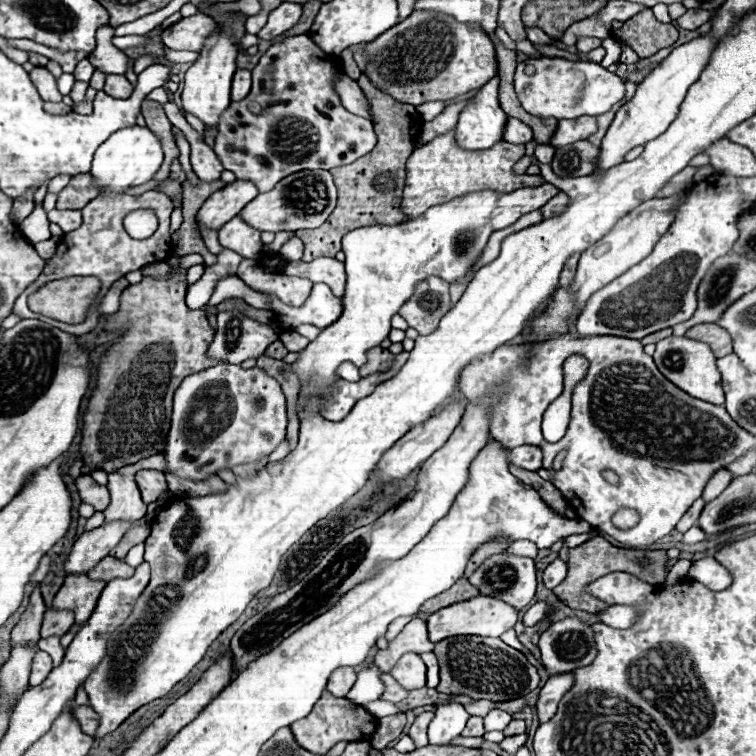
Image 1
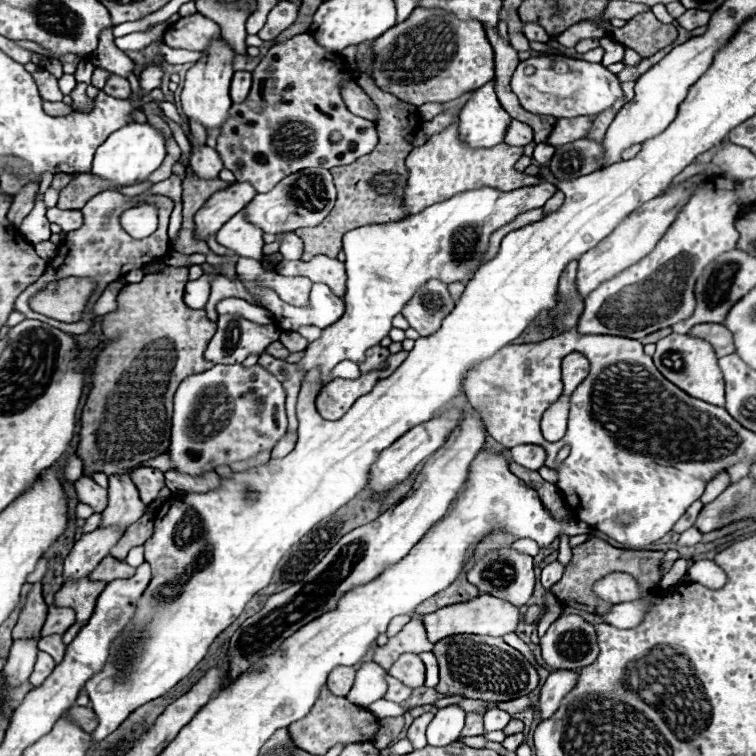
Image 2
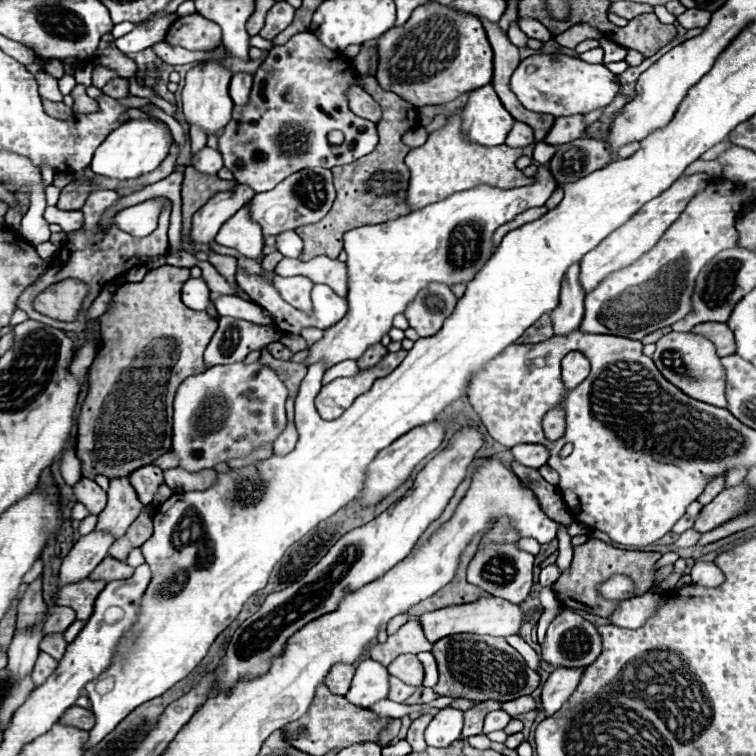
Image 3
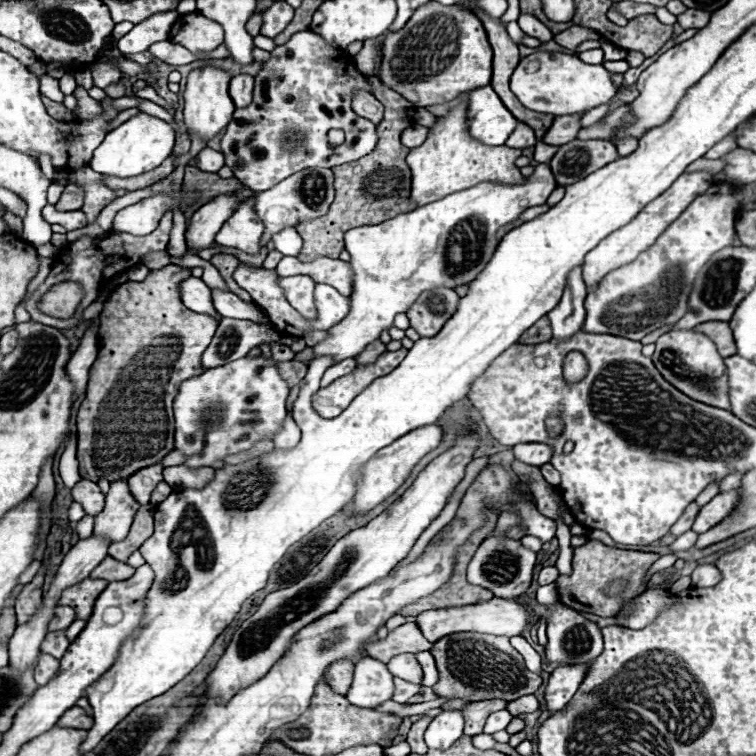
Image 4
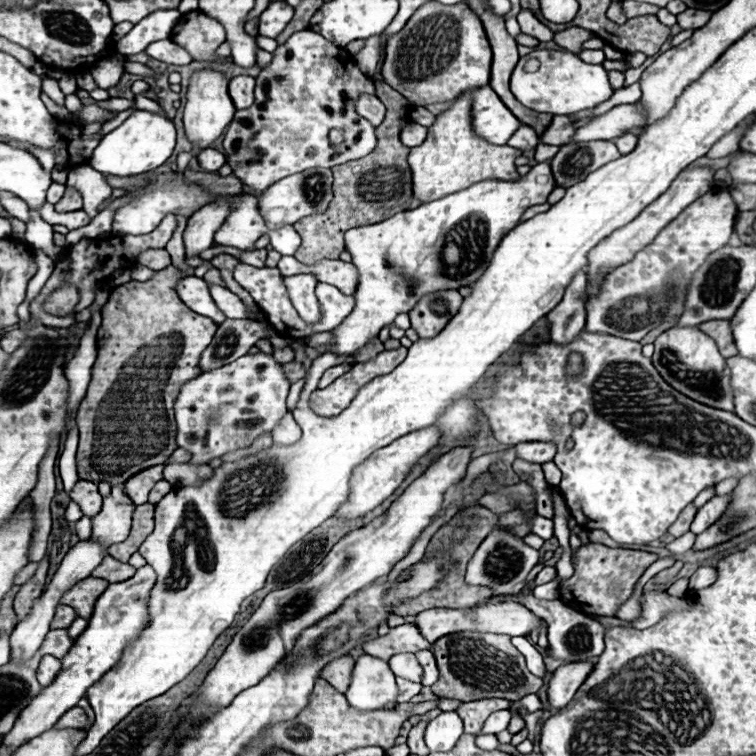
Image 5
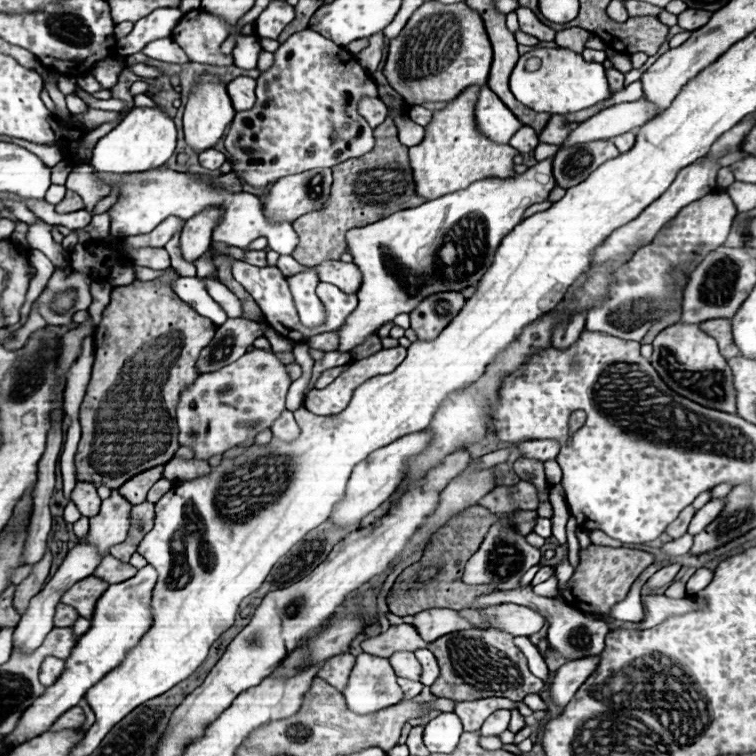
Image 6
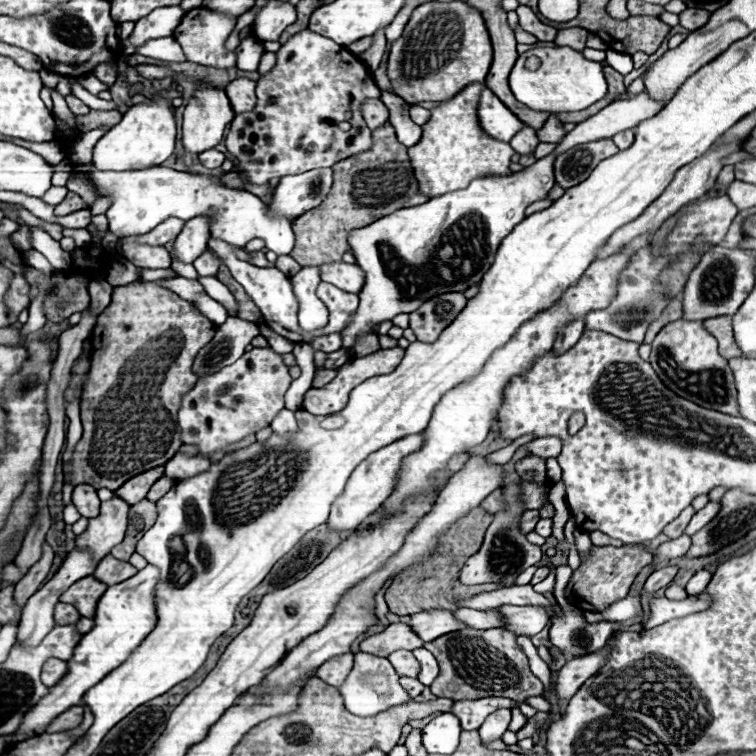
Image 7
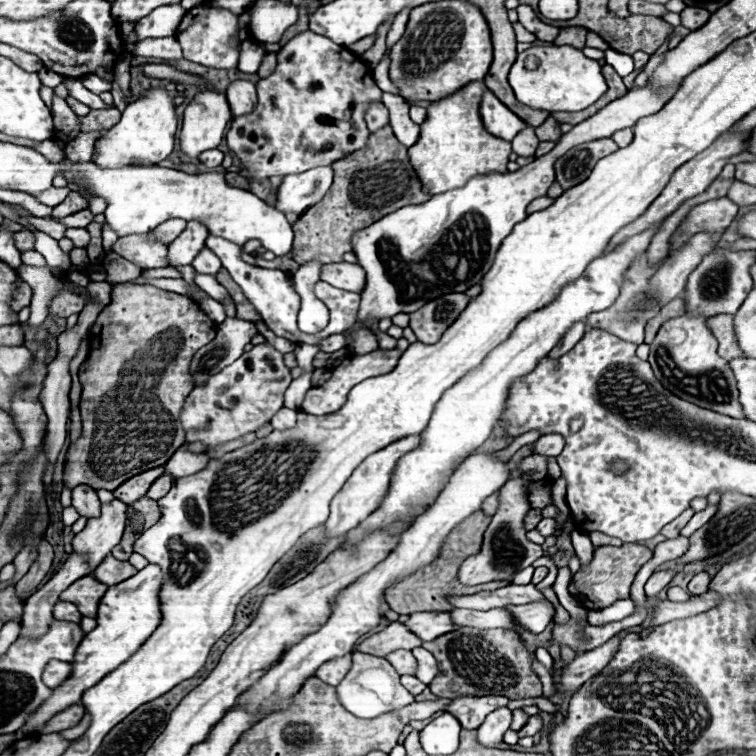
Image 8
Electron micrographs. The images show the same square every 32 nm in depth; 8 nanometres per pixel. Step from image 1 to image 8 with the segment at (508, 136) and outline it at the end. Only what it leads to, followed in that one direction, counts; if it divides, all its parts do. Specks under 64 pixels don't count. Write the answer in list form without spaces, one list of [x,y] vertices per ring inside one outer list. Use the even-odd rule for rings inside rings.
[[[528,126],[524,128],[514,140],[512,140],[512,150],[518,154],[518,156],[524,156],[524,158],[530,158],[536,154],[536,148],[538,148],[538,138],[534,134],[534,128]]]

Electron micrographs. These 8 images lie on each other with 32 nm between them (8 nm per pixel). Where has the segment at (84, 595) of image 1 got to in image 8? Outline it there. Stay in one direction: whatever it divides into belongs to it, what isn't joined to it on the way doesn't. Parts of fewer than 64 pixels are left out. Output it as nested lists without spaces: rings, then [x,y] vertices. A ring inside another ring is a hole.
[[[86,576],[86,578],[80,578],[78,582],[70,584],[68,590],[64,590],[64,592],[60,594],[60,600],[64,600],[64,602],[74,602],[84,616],[96,618],[96,616],[98,616],[100,600],[104,598],[106,590],[108,590],[106,584],[98,582],[98,580],[92,578],[92,576]]]

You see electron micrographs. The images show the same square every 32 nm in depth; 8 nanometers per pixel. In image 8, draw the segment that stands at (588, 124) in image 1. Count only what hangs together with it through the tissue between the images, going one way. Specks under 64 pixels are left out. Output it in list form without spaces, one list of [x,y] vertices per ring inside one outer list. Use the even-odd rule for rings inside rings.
[[[550,116],[542,126],[536,128],[536,136],[538,136],[538,140],[542,140],[542,142],[546,142],[546,140],[554,140],[554,142],[556,142],[556,140],[562,136],[560,124],[554,120],[553,116]]]

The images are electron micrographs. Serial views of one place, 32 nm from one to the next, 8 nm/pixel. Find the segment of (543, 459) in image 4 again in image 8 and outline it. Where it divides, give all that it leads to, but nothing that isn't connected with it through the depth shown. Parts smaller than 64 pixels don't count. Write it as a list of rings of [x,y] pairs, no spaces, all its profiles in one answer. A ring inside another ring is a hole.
[[[546,434],[540,440],[536,440],[534,454],[544,454],[544,456],[558,456],[564,448],[566,440],[560,434]]]

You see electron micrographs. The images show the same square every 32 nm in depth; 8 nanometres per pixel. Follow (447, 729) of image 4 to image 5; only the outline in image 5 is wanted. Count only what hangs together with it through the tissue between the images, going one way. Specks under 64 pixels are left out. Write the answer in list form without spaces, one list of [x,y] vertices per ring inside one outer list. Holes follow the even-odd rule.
[[[442,712],[428,722],[424,742],[432,752],[448,752],[462,736],[462,718],[454,712]]]

